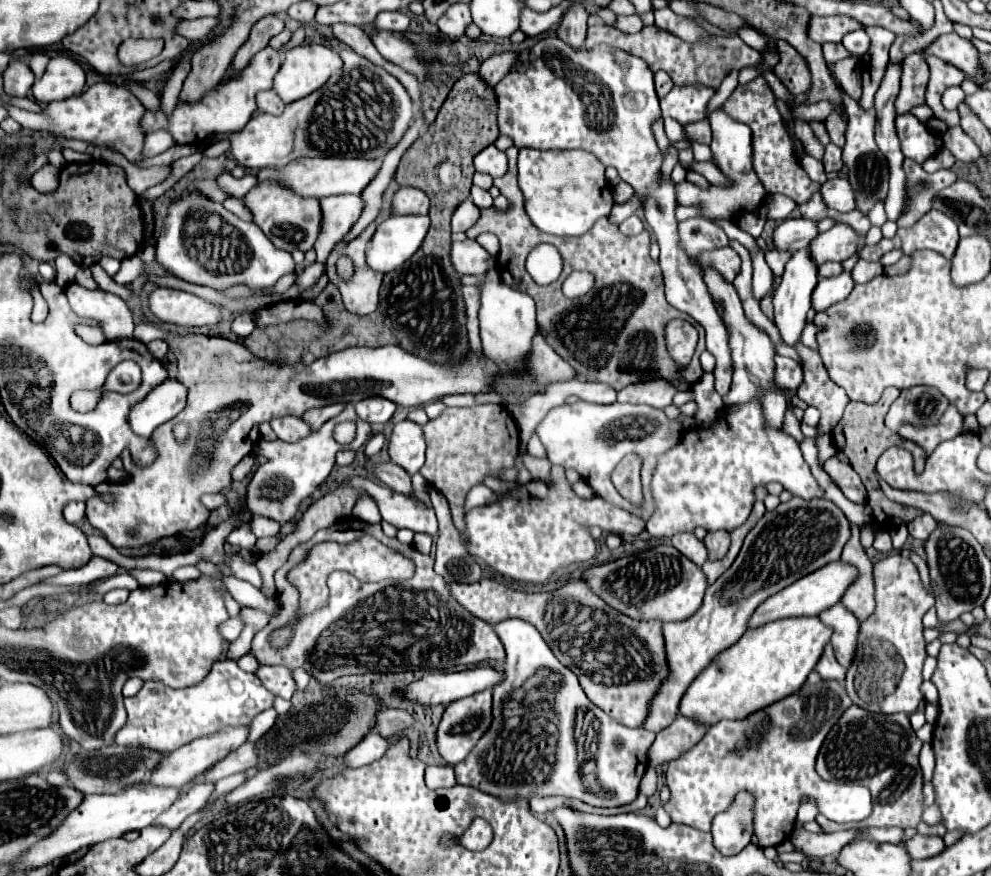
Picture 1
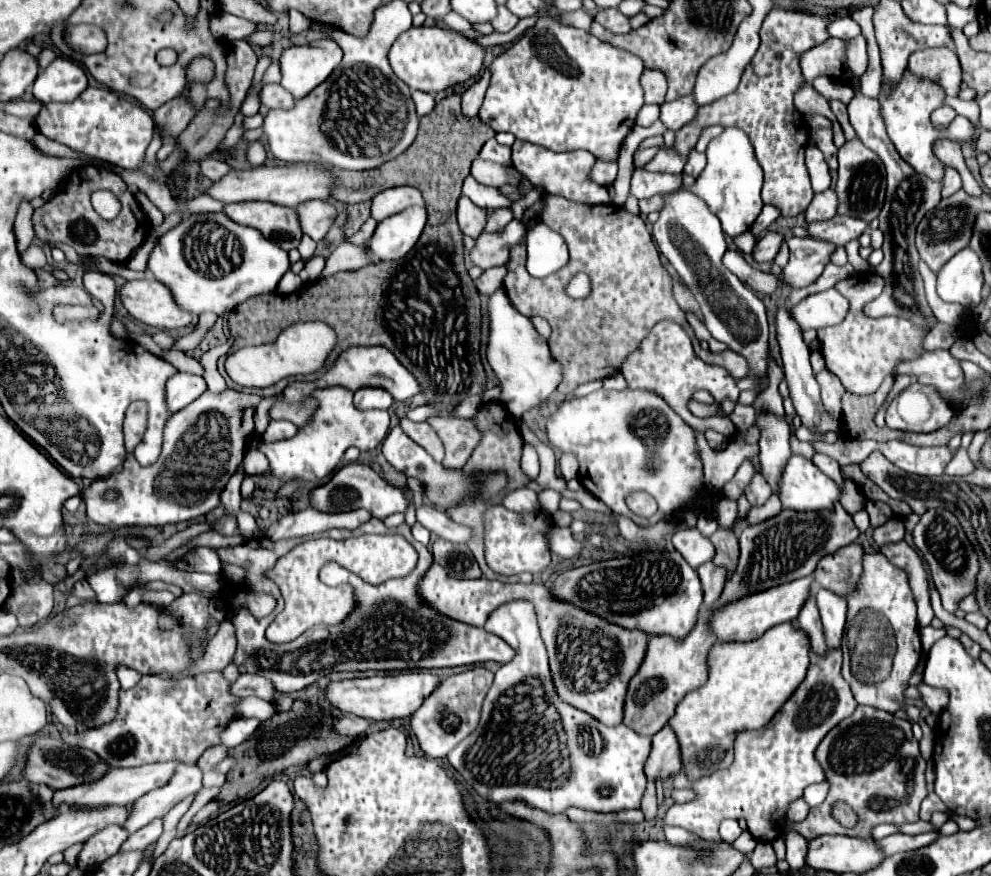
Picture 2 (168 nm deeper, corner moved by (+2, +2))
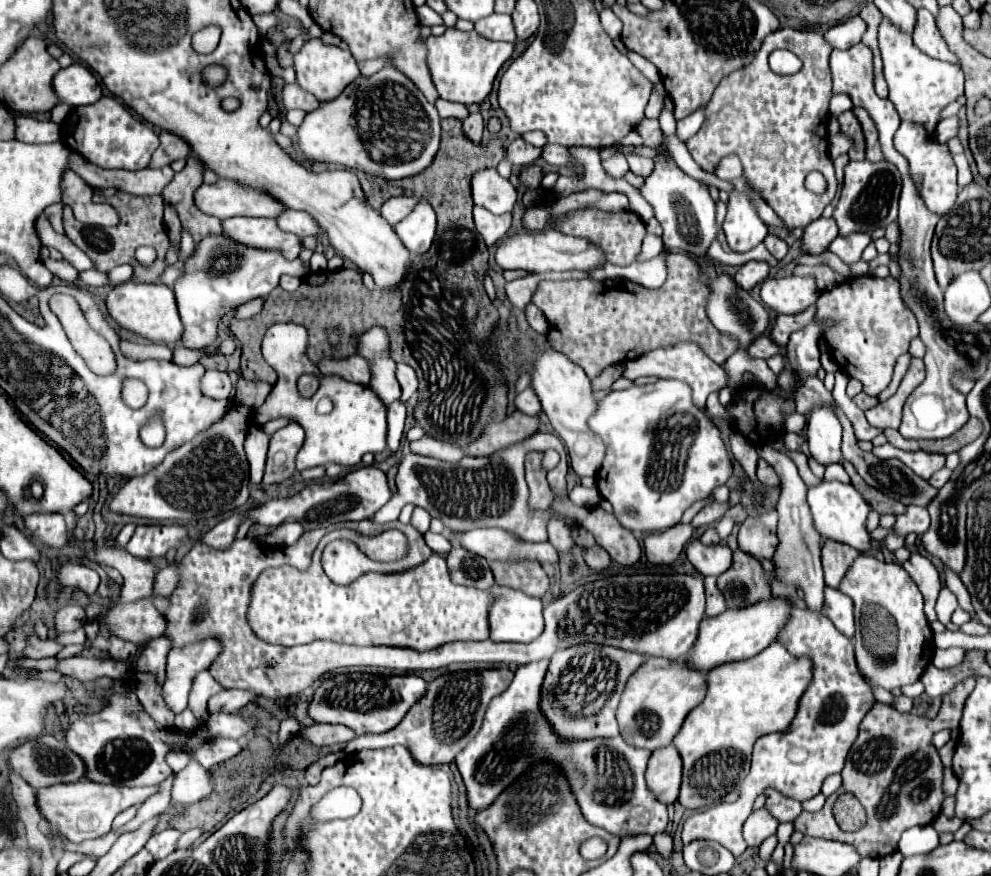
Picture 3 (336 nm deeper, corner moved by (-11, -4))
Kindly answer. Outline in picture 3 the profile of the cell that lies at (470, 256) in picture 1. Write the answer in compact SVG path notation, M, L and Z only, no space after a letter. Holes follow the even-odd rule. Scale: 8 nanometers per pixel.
M546 229L546 231L528 231L528 233L516 233L498 243L498 249L494 253L496 263L502 269L524 269L528 273L542 273L542 271L568 271L568 269L580 269L586 271L590 267L602 265L604 257L598 247L590 245L584 239L574 239L570 235Z

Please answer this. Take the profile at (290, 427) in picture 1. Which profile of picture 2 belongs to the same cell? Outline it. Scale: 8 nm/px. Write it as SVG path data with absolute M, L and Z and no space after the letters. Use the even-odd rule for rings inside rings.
M271 421L265 429L265 433L261 435L261 441L265 443L273 443L273 441L281 441L281 439L289 439L297 433L297 427L289 421Z

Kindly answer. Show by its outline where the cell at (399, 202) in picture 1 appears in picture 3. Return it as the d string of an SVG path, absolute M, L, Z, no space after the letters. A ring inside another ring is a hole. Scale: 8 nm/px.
M398 195L398 197L392 197L388 199L382 209L380 209L380 215L388 221L388 225L396 225L400 223L414 207L416 203L420 203L422 197L416 197L416 195Z

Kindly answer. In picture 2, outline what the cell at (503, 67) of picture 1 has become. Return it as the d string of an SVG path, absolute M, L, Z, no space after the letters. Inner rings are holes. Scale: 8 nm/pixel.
M485 71L483 77L461 95L461 111L465 111L467 117L475 117L479 113L487 87L489 87L489 71Z

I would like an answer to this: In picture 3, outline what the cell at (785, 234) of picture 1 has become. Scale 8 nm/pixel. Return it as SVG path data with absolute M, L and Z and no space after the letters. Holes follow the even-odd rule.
M748 261L738 269L738 273L734 277L736 277L738 285L742 285L744 289L752 289L760 281L764 281L768 277L768 273L770 273L768 261Z

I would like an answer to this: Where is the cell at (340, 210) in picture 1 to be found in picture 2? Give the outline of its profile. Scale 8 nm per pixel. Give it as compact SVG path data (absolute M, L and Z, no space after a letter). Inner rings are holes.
M311 199L309 203L301 203L301 207L295 207L295 211L303 233L309 235L313 241L321 241L327 235L331 223L339 213L335 205L321 199Z

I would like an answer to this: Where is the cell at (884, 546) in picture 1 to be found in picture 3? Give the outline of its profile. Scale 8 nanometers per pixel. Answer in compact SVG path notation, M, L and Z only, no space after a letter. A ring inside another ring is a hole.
M912 553L910 559L906 563L902 563L902 567L908 571L908 575L914 579L920 593L924 595L924 613L926 613L928 621L936 621L938 617L936 617L934 607L936 607L936 599L942 589L938 569L932 565L930 559L926 559L920 553Z

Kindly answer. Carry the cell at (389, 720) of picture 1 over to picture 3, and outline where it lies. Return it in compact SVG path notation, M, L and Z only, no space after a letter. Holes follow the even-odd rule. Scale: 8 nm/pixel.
M314 723L308 729L302 729L304 737L312 741L314 745L336 745L336 743L346 743L356 737L356 733L346 727L346 725L326 725L326 723Z

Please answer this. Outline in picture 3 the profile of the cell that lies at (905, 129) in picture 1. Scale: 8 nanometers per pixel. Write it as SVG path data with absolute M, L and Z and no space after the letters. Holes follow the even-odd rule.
M882 21L878 41L884 59L884 77L890 89L888 99L894 103L902 119L902 125L894 137L894 147L908 159L910 173L924 203L930 207L930 211L944 215L952 209L958 195L957 168L948 145L938 143L934 139L934 131L940 121L940 113L964 94L964 73L956 65L926 57L914 47L910 35L898 33L890 21Z

